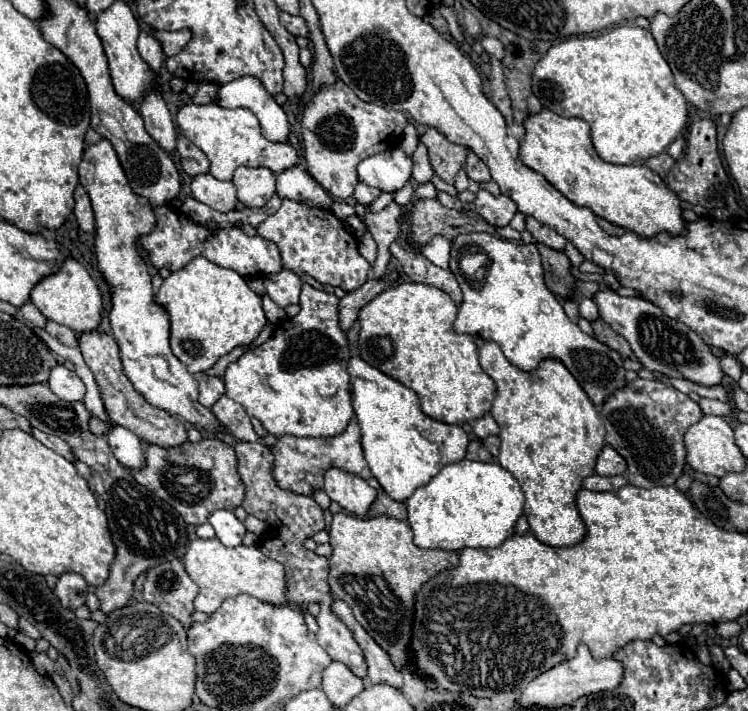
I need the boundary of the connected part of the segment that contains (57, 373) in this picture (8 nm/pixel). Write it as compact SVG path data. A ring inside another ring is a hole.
M63 364L51 370L49 388L53 390L53 394L57 394L61 400L67 402L83 402L85 398L85 384L75 372L67 370Z

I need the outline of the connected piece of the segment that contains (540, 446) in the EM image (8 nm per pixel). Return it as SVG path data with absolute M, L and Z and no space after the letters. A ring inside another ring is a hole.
M483 342L479 350L479 362L497 386L497 396L491 408L491 416L501 428L501 448L497 460L507 472L513 474L525 494L525 516L533 536L553 548L575 546L583 542L587 528L577 512L575 498L581 490L583 480L595 472L595 460L605 446L605 428L595 406L581 390L577 380L557 360L543 360L537 370L523 372L509 364L509 360L503 356L501 348L495 342Z

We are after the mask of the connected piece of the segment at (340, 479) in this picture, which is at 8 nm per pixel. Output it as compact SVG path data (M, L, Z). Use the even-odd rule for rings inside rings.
M337 468L325 472L323 490L333 502L353 516L365 516L377 498L377 490L373 490L363 478L351 476L349 472L339 472Z

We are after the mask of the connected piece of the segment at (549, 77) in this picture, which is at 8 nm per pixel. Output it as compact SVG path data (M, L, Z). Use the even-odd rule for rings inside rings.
M615 26L599 36L569 38L551 46L533 70L533 94L543 108L565 118L585 120L591 126L597 154L611 164L633 164L635 160L647 160L665 152L687 124L687 100L675 88L673 72L661 56L651 32L639 26Z

